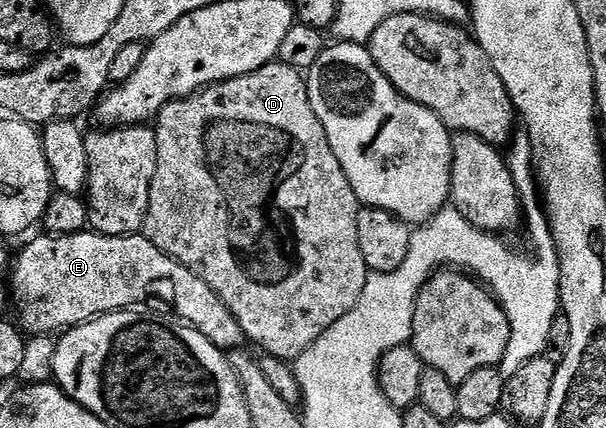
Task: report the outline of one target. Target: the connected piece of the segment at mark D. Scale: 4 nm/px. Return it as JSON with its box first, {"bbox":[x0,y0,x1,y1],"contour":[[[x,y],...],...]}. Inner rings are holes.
{"bbox":[142,63,370,362],"contour":[[[273,63],[262,67],[258,71],[254,71],[250,75],[242,75],[229,81],[220,81],[217,85],[207,85],[206,88],[199,89],[197,93],[192,93],[189,97],[180,97],[177,101],[171,101],[168,105],[165,105],[155,118],[154,128],[156,130],[156,138],[158,139],[158,167],[154,171],[154,179],[150,183],[150,199],[148,200],[148,210],[146,211],[146,219],[144,220],[144,228],[142,230],[143,236],[147,237],[150,243],[154,243],[154,247],[158,247],[165,255],[174,258],[178,263],[182,263],[190,272],[198,275],[198,279],[202,279],[213,289],[218,295],[218,299],[222,299],[222,303],[226,305],[230,315],[234,317],[238,327],[242,329],[245,338],[249,342],[253,341],[260,348],[260,351],[276,357],[278,361],[295,362],[297,357],[301,357],[320,338],[322,331],[334,327],[334,323],[338,323],[338,319],[342,319],[342,315],[349,313],[358,303],[358,299],[362,299],[362,291],[366,287],[370,276],[366,259],[362,259],[362,247],[358,247],[358,215],[362,206],[359,199],[354,195],[354,187],[350,187],[350,179],[346,179],[346,171],[342,171],[342,163],[338,163],[338,159],[330,147],[330,139],[326,135],[318,115],[314,115],[314,107],[310,103],[308,82],[305,74],[294,67]]]}

